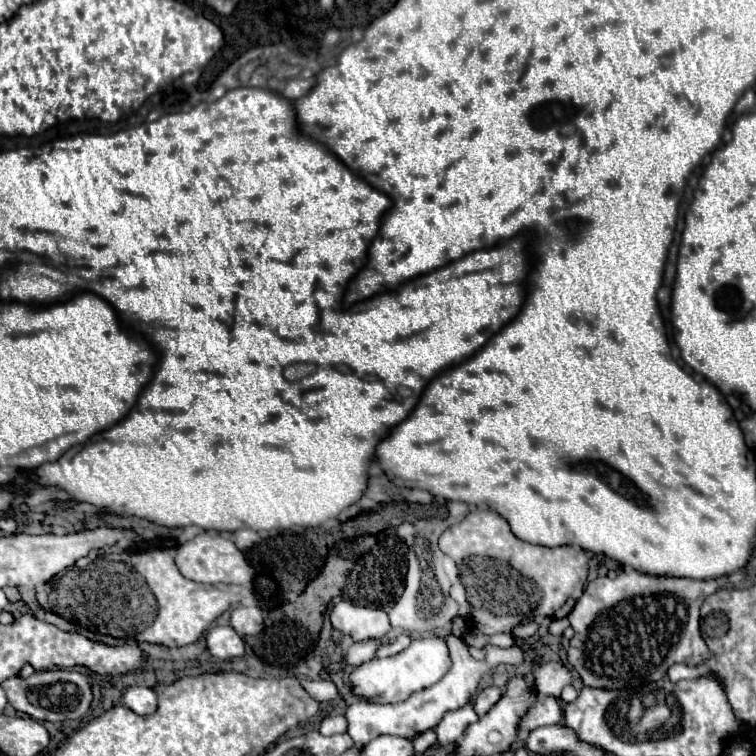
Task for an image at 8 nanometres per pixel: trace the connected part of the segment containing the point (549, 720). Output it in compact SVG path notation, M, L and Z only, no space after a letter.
M537 695L537 703L529 709L529 713L521 719L519 729L525 733L541 727L541 725L555 725L563 721L563 705L559 697L553 695Z

